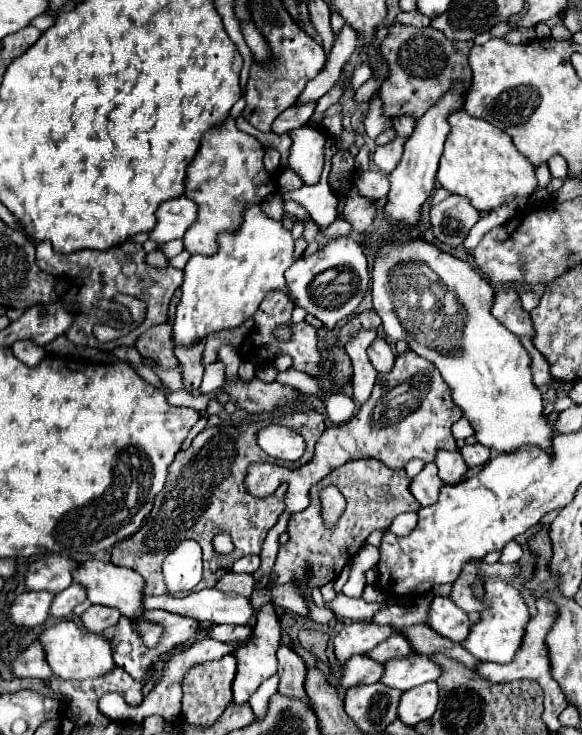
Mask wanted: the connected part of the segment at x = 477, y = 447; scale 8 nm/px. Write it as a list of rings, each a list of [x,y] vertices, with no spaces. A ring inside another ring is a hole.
[[[479,442],[473,444],[473,446],[465,444],[461,448],[461,454],[463,454],[463,458],[465,458],[465,462],[467,462],[469,468],[473,468],[477,464],[485,464],[489,460],[489,448],[483,446],[483,444],[479,444]]]

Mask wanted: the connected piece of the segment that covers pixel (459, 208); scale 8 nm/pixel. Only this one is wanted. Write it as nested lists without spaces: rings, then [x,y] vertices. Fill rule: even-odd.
[[[449,196],[439,206],[431,208],[433,234],[449,246],[461,246],[477,220],[479,212],[473,210],[467,198]]]

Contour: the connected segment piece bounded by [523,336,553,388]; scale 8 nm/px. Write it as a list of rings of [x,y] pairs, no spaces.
[[[523,338],[523,346],[525,350],[531,354],[533,358],[533,382],[535,386],[549,386],[553,382],[553,376],[551,376],[551,370],[549,370],[549,362],[545,360],[545,356],[533,346],[533,340],[531,338]]]

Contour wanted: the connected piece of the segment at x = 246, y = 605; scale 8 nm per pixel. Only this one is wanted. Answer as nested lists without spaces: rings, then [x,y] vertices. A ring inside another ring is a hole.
[[[205,588],[183,596],[145,596],[145,610],[165,610],[195,620],[211,620],[215,624],[247,624],[253,616],[249,598]]]

